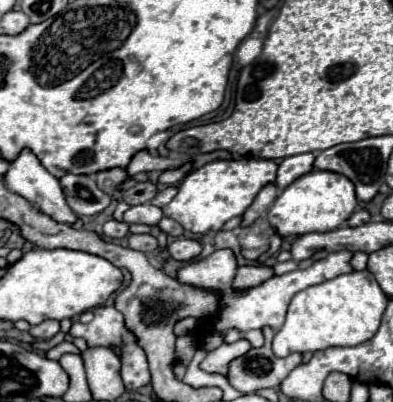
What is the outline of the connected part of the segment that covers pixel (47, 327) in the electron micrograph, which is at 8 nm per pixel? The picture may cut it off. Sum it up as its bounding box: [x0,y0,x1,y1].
[30,321,60,339]

